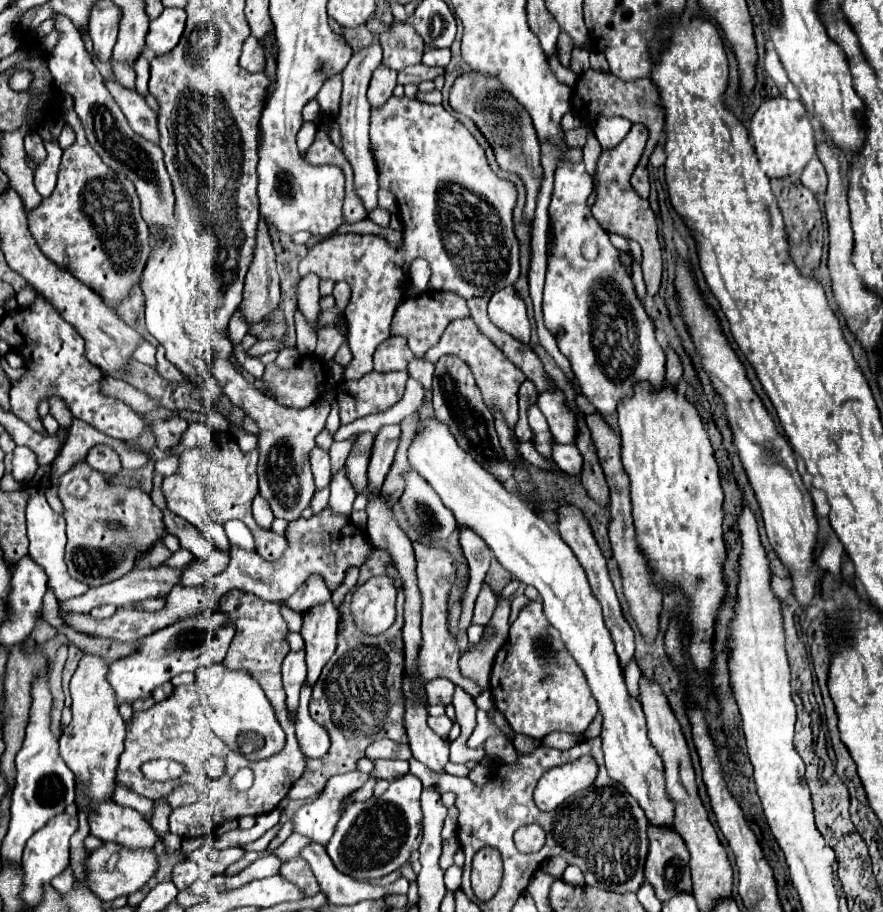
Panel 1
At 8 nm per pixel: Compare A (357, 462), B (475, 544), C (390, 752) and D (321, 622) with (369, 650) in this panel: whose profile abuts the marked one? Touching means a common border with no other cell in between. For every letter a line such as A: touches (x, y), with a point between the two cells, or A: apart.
A: apart
B: apart
C: touches (384, 738)
D: touches (328, 659)

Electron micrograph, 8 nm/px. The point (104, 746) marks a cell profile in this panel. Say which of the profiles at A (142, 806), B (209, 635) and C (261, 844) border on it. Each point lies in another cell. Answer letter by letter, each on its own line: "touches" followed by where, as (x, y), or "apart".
A: touches (113, 790)
B: touches (111, 685)
C: apart

